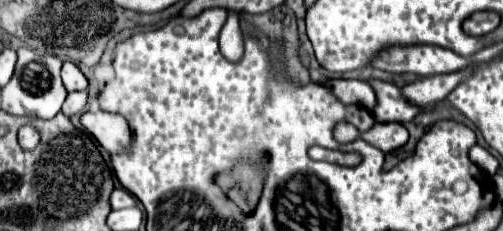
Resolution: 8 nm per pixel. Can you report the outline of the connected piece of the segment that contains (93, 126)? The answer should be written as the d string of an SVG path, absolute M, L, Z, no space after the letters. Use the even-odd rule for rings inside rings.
M84 112L82 114L82 126L102 144L104 150L110 154L126 152L132 144L132 132L126 124L124 116L112 114L112 112Z

